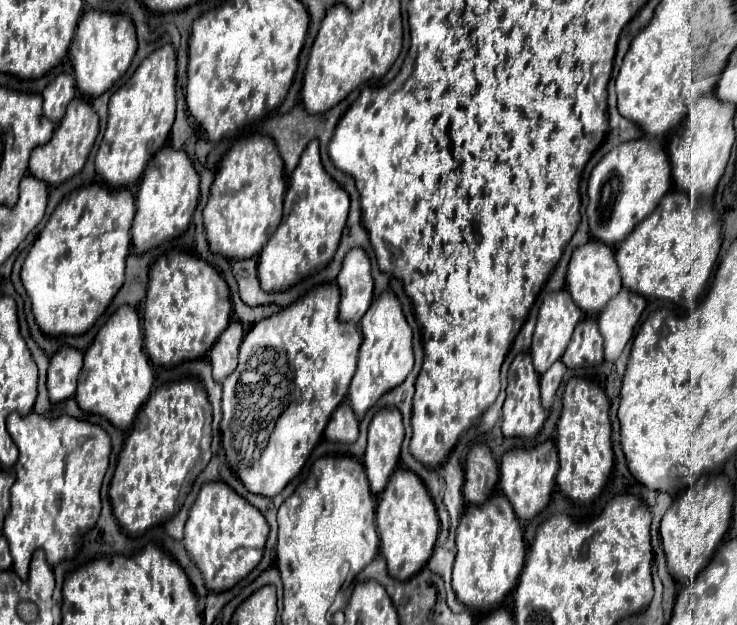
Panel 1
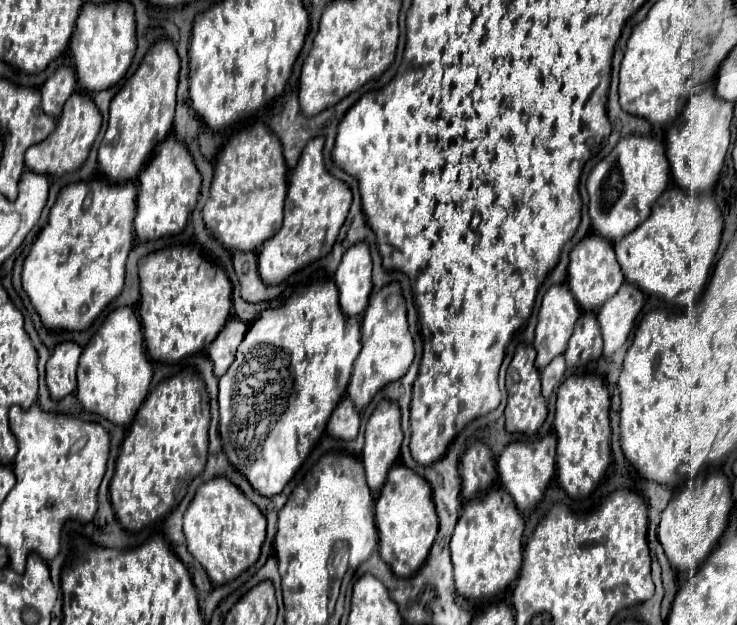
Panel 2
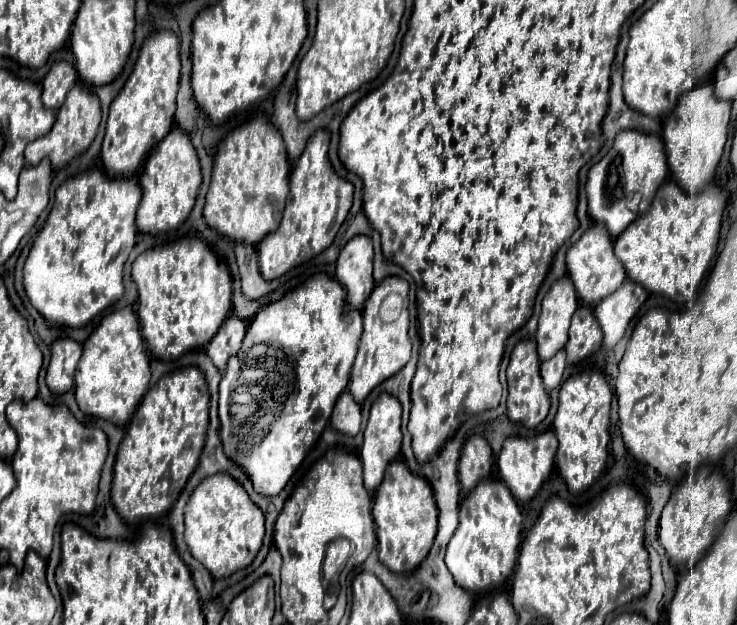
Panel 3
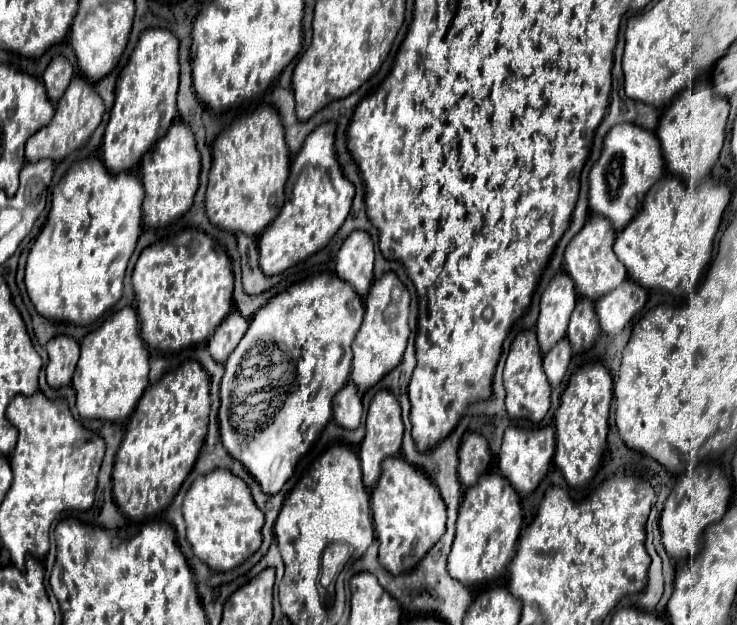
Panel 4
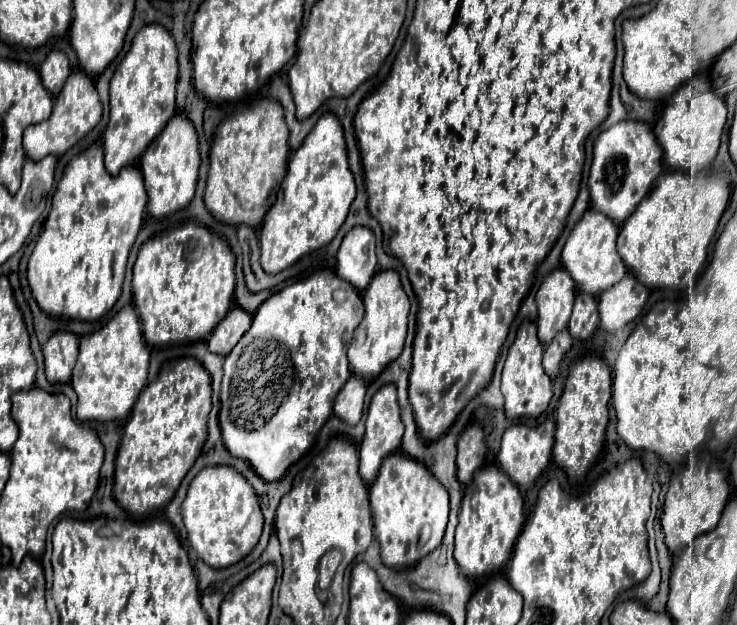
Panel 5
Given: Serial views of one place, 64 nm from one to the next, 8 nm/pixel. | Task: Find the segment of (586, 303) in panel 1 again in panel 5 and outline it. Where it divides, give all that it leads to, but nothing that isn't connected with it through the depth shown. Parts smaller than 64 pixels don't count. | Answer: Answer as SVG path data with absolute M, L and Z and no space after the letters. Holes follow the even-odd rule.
M592 208L586 210L582 220L568 236L562 250L562 266L572 276L580 292L600 296L604 290L612 288L626 276L628 268L624 268L624 262L620 260L620 256L616 256L616 236L618 236L616 224L612 224L608 216L600 216L600 212Z

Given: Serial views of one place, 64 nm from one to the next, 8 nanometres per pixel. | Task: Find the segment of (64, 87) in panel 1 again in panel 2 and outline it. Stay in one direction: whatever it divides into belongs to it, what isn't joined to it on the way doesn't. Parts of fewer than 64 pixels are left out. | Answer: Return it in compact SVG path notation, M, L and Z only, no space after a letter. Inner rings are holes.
M58 68L42 86L42 110L58 118L62 114L62 108L70 94L76 90L76 76L70 68Z

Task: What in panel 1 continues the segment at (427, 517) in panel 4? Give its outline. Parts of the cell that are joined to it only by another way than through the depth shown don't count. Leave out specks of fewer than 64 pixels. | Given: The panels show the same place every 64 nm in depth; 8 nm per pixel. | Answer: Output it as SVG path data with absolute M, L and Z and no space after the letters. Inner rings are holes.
M398 468L390 476L388 486L378 500L376 526L380 534L380 554L388 564L390 576L396 580L408 580L426 566L438 540L440 520L432 496L414 472Z

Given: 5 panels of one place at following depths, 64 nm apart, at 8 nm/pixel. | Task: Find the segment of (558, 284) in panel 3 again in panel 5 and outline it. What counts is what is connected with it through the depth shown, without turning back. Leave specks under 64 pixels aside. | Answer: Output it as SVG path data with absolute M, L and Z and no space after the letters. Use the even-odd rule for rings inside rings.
M558 268L544 278L536 294L536 304L538 304L536 326L542 346L548 346L552 338L568 326L574 306L574 296L576 296L576 286L568 276L568 272L564 272L564 268Z

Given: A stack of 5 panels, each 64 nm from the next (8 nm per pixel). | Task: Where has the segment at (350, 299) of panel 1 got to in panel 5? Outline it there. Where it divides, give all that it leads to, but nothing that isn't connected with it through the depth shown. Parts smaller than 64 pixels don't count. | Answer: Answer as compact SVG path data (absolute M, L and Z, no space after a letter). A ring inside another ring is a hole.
M352 228L336 254L336 274L350 282L358 292L364 292L376 270L374 234L370 228Z

